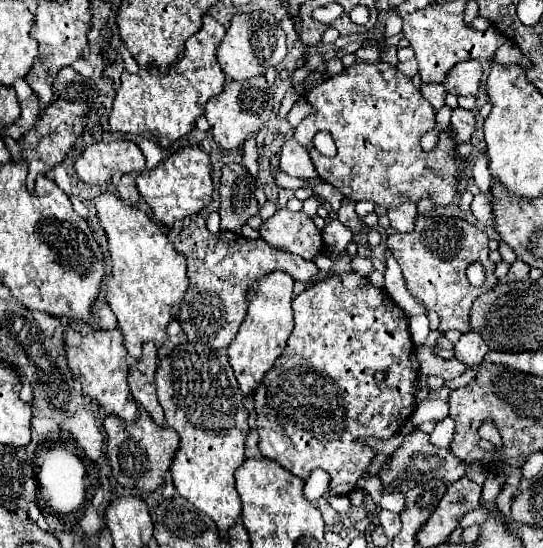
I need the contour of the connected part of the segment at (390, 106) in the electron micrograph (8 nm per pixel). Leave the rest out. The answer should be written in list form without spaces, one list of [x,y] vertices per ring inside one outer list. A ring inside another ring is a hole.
[[[356,59],[350,67],[342,69],[334,77],[326,77],[322,85],[312,87],[304,93],[304,99],[312,105],[314,113],[304,117],[302,123],[296,127],[296,141],[308,147],[310,159],[320,175],[322,181],[336,187],[346,199],[350,201],[374,201],[376,205],[394,209],[406,201],[420,201],[422,197],[432,197],[436,207],[446,207],[452,203],[460,177],[466,169],[466,159],[454,155],[456,143],[448,137],[448,133],[440,135],[440,141],[434,151],[426,153],[420,147],[420,137],[434,129],[436,125],[436,111],[432,105],[422,97],[422,93],[412,85],[412,79],[400,73],[396,67],[378,61],[368,63]],[[318,131],[328,131],[336,143],[338,153],[334,157],[324,157],[312,147],[312,137]]]

